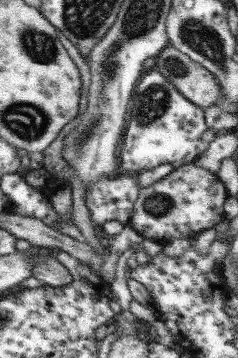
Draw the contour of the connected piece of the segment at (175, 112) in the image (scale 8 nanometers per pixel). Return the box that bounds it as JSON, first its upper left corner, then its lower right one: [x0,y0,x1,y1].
[120,65,219,174]

